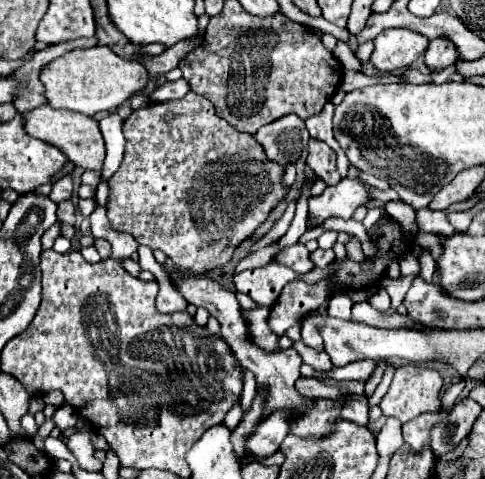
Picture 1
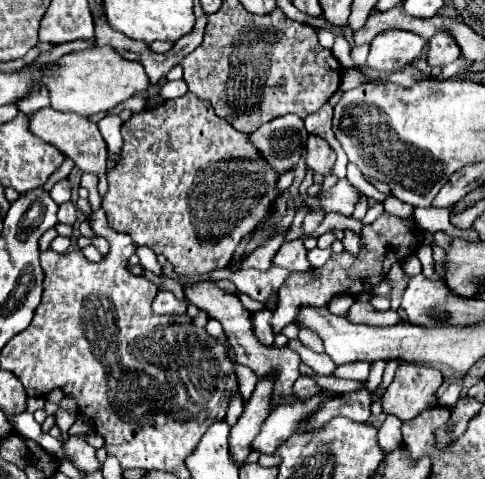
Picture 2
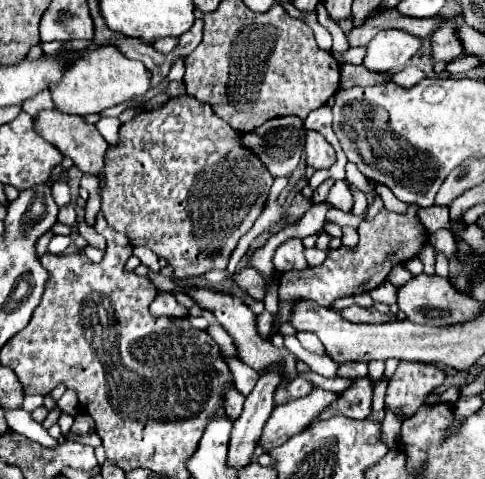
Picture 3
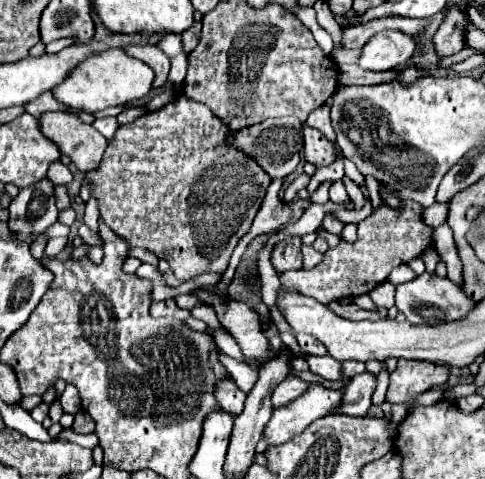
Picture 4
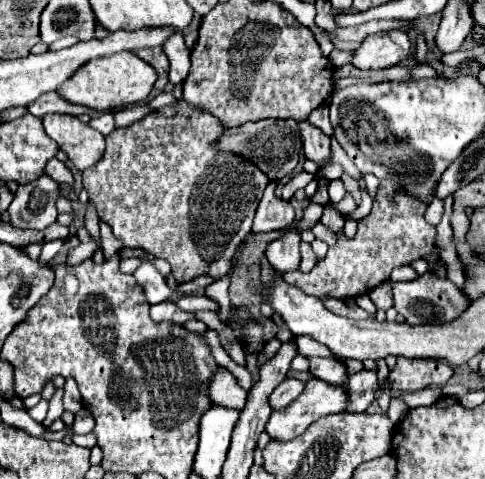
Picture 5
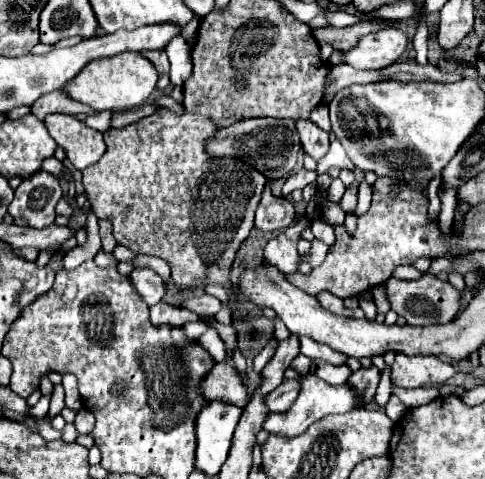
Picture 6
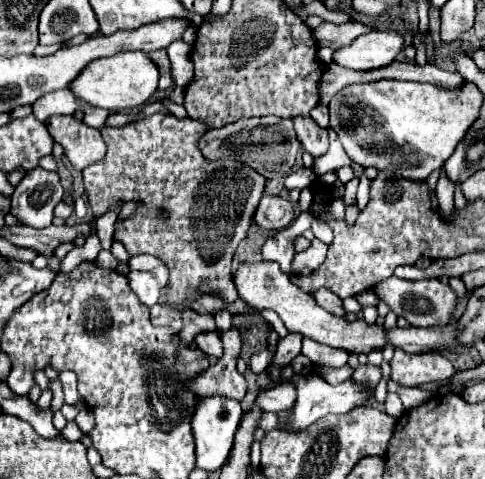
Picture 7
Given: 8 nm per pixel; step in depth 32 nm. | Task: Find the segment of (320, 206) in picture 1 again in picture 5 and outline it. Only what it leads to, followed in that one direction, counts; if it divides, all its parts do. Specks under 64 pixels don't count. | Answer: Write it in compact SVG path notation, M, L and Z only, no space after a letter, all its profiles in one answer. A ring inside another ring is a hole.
M332 180L330 182L330 202L340 202L342 198L344 198L344 194L346 194L346 188L344 188L344 184L342 184L342 180Z

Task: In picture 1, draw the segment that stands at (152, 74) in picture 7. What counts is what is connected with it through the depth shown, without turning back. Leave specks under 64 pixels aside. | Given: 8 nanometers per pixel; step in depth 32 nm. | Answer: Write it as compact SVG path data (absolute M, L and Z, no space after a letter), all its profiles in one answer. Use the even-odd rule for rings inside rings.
M94 46L86 50L72 50L50 62L40 72L40 82L46 88L48 104L60 110L72 110L94 116L100 110L116 110L124 100L138 94L148 84L148 74L140 62L130 62L112 52L112 48Z

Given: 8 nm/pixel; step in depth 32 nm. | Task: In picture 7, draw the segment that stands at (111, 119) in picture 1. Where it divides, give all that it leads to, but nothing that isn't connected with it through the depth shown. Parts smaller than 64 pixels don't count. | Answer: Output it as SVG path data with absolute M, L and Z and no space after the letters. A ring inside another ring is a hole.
M76 98L76 104L82 108L82 114L84 114L82 120L84 120L84 124L88 124L92 128L102 128L104 126L104 120L108 116L108 110L96 108L96 106L88 104L88 102L82 102L80 98Z

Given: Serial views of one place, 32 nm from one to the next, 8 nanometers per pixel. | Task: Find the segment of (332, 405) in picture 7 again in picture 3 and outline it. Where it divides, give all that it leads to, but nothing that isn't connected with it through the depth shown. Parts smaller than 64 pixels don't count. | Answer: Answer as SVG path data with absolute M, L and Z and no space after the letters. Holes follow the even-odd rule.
M314 386L308 396L282 404L280 408L274 408L272 416L268 418L268 424L264 424L260 444L264 446L266 452L284 444L288 438L308 428L310 422L314 422L328 406L336 402L336 398L338 398L336 392L328 392L324 388Z

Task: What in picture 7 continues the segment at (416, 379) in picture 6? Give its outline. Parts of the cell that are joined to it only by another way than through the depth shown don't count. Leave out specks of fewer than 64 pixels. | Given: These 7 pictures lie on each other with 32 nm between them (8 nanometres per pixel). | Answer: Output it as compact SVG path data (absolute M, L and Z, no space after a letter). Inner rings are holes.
M394 348L390 368L392 368L392 380L400 386L440 384L454 374L452 362L438 350L406 354L400 348Z

